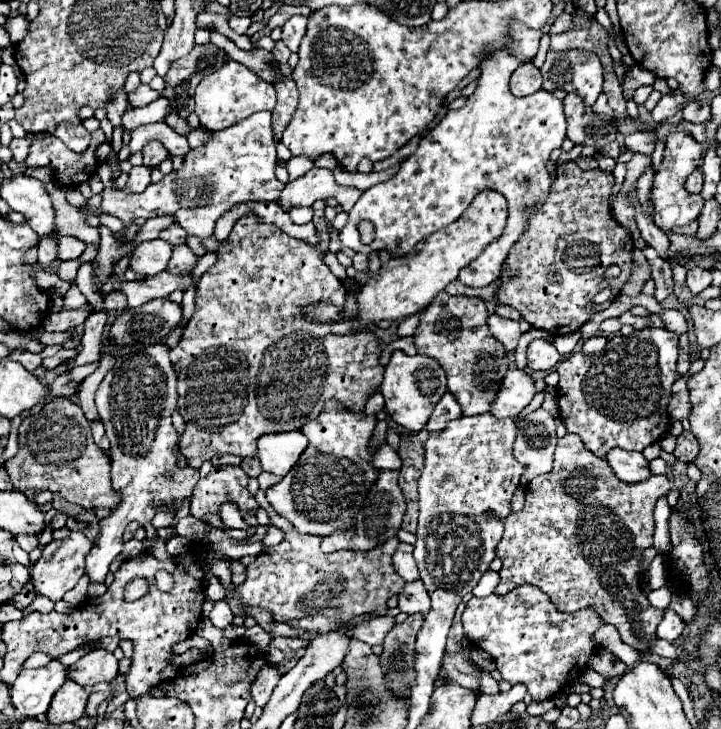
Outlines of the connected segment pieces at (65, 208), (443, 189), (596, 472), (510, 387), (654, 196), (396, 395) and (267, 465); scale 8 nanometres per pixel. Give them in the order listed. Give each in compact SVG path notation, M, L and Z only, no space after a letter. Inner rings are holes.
M52 180L52 182L46 184L46 190L48 190L48 194L50 194L52 202L54 202L54 208L56 208L56 226L62 232L62 236L74 236L74 238L82 240L84 244L98 246L100 244L100 232L98 232L98 228L90 226L86 222L86 216L78 208L70 206L66 202L66 198L64 198L66 188L60 186L60 182Z
M518 20L510 22L508 46L484 54L478 66L478 86L468 102L460 110L446 112L440 124L420 140L416 152L406 158L392 180L368 188L354 204L348 222L340 232L340 240L346 248L364 254L396 248L410 252L418 244L418 238L426 238L456 222L478 192L492 189L504 194L508 200L506 230L485 248L480 257L460 271L458 279L466 286L478 288L492 284L500 276L508 250L526 228L528 210L548 198L550 176L546 162L550 152L560 148L566 136L562 100L546 90L516 98L508 88L512 72L534 60L540 36L540 30L532 30ZM360 220L370 220L376 226L376 238L368 246L360 242Z
M566 434L558 440L552 472L534 478L526 488L526 504L520 512L512 512L504 520L504 536L498 544L496 556L502 560L500 582L494 594L508 594L514 586L538 586L560 612L576 612L580 608L594 608L602 622L616 626L622 642L640 652L650 652L650 642L656 640L656 626L664 612L652 608L640 582L642 552L652 546L654 534L654 506L656 500L670 492L666 476L650 476L644 482L622 482L614 476L604 458L590 454L576 434Z
M508 370L502 386L492 400L490 414L496 418L516 418L534 398L534 380L524 370Z
M674 130L666 136L664 158L662 158L660 168L656 170L652 190L650 190L650 202L652 202L652 208L654 208L652 216L654 216L656 226L662 228L664 232L672 230L674 226L682 226L682 224L688 224L688 222L698 218L698 214L704 206L704 198L688 194L684 190L684 182L690 176L690 172L694 172L696 168L702 166L702 158L704 158L704 146L698 144L692 138L692 134L682 132L682 130Z
M398 350L392 354L390 364L386 366L380 392L386 400L386 412L390 414L390 418L408 432L420 432L432 416L436 402L440 402L442 394L446 392L446 374L434 358L422 354L406 356Z
M300 430L262 436L258 440L258 460L262 464L262 470L286 476L306 446L308 438Z

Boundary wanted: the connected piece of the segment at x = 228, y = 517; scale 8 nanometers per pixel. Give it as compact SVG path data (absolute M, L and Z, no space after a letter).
M228 502L228 504L222 506L220 516L222 516L222 520L224 520L224 524L226 524L228 528L244 528L244 530L248 528L248 524L242 520L238 508L236 508L232 502Z

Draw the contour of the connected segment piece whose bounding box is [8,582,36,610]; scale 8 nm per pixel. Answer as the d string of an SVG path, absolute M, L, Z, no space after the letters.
M28 582L28 584L24 584L24 586L22 586L22 590L20 590L12 600L8 600L8 604L16 606L18 610L26 610L26 608L34 602L34 598L36 598L36 592L34 592L32 584Z

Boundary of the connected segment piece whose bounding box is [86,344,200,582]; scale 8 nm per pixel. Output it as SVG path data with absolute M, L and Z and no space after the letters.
M164 344L148 346L148 348L144 348L144 350L140 348L140 352L136 350L136 352L132 352L130 356L118 358L116 364L114 364L114 368L106 374L106 378L104 378L102 384L98 386L98 392L96 392L96 406L98 406L98 412L100 412L100 420L102 420L102 424L104 424L104 428L106 428L106 436L108 436L110 446L112 446L112 486L114 486L114 490L120 494L120 504L110 512L108 518L102 518L102 520L100 520L100 534L98 534L98 538L96 538L96 542L94 542L92 550L90 550L90 554L88 554L88 558L86 558L86 574L88 574L90 580L94 580L94 582L104 582L104 578L106 578L106 574L108 574L108 566L110 566L112 560L122 552L122 544L124 544L124 542L122 542L122 534L124 534L124 528L126 528L132 520L138 520L140 526L146 526L146 524L152 522L154 514L156 514L160 508L180 508L182 500L186 500L186 498L192 496L192 488L196 486L200 474L199 471L194 468L180 468L180 466L176 464L176 448L174 448L174 446L176 446L176 430L174 430L172 420L170 420L172 412L176 410L176 404L178 404L176 372L174 372L174 368L172 368L172 364L170 364L168 348L166 348Z

